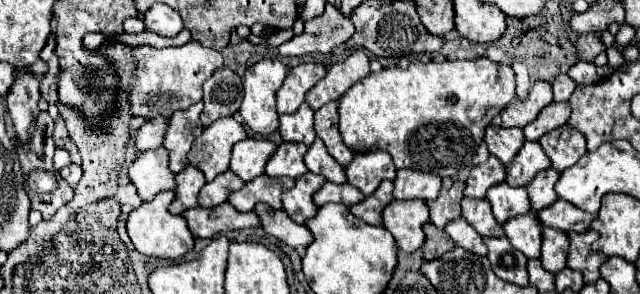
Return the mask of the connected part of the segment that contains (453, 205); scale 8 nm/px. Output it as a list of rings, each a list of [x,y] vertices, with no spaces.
[[[454,182],[450,188],[442,188],[436,200],[426,202],[430,208],[430,222],[436,228],[444,228],[446,222],[460,216],[460,200],[464,198],[464,182]]]

